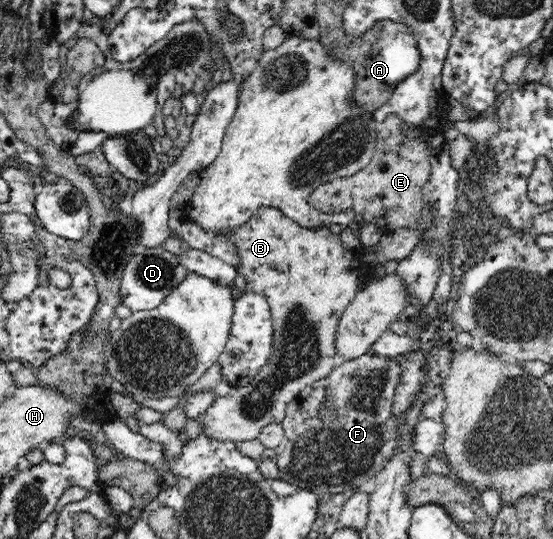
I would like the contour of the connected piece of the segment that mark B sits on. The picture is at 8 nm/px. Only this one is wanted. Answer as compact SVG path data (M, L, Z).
M262 207L253 216L241 226L234 228L233 232L227 232L227 234L222 234L219 232L217 236L227 237L235 247L237 247L240 263L236 267L238 273L243 274L246 279L246 290L249 290L255 294L260 294L261 296L267 299L269 303L269 309L271 309L271 318L273 321L273 352L267 360L267 364L255 374L255 376L248 380L247 385L238 385L236 387L231 387L229 394L217 397L213 404L209 405L209 408L199 414L195 419L198 420L198 424L202 427L202 430L219 441L233 441L233 442L243 442L246 440L257 439L261 429L264 426L267 426L271 423L281 424L282 420L285 418L287 405L294 400L295 397L299 395L299 392L302 392L307 386L311 385L311 382L323 378L325 375L328 375L332 368L338 363L338 357L335 354L335 334L339 320L343 316L344 310L349 306L349 303L354 299L354 296L359 291L359 282L366 280L368 274L371 278L382 278L385 274L384 265L377 265L373 267L366 267L359 259L355 258L354 251L345 250L341 242L340 236L335 232L330 231L327 227L324 228L307 228L301 225L298 225L294 220L291 220L284 216L282 212L273 207Z

